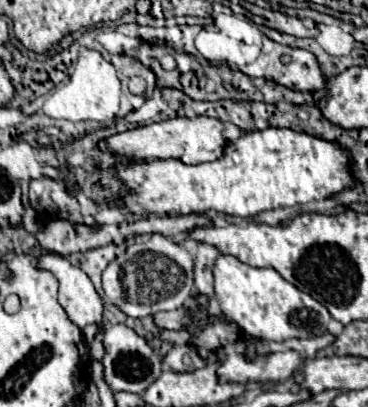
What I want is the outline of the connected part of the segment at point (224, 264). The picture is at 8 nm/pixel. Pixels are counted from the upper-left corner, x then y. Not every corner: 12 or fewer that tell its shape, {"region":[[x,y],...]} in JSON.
{"region":[[216,259],[222,313],[258,339],[312,339],[332,321],[274,269]]}

